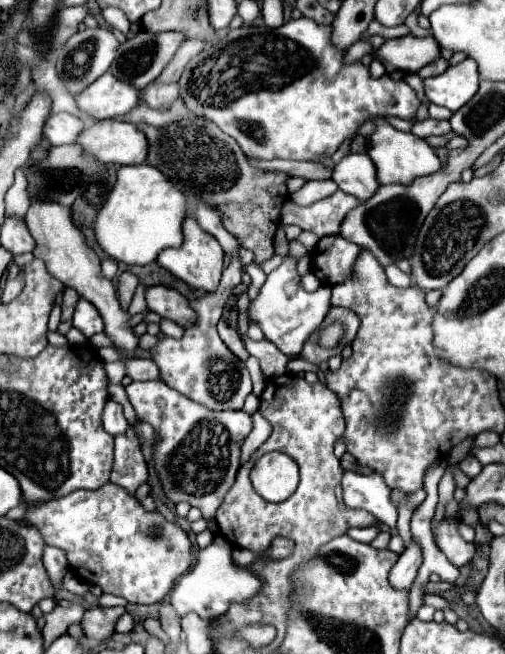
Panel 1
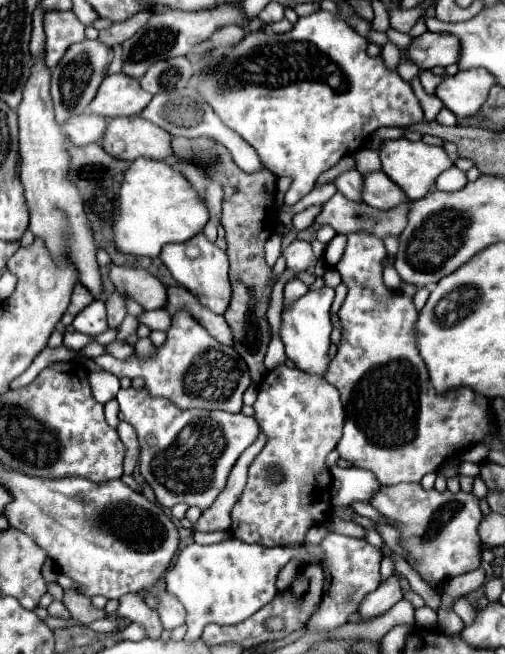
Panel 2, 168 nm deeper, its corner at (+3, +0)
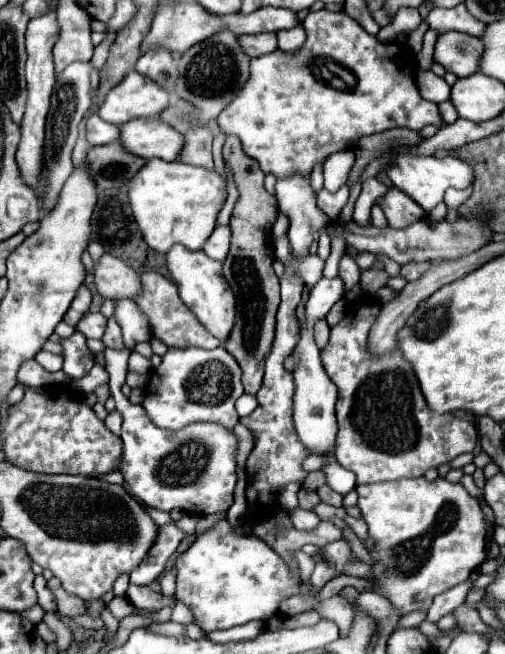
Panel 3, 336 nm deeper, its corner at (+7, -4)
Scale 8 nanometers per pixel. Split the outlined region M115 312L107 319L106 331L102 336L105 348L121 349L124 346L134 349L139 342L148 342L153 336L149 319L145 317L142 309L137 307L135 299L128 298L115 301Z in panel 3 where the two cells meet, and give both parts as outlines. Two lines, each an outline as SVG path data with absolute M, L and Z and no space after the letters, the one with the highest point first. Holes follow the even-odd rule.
M128 298L115 301L116 318L123 334L123 342L127 348L134 349L139 342L148 342L153 336L149 319L142 309L137 307L135 299Z
M113 315L107 319L106 331L104 331L104 335L101 340L105 344L105 348L119 350L125 346L122 330Z

